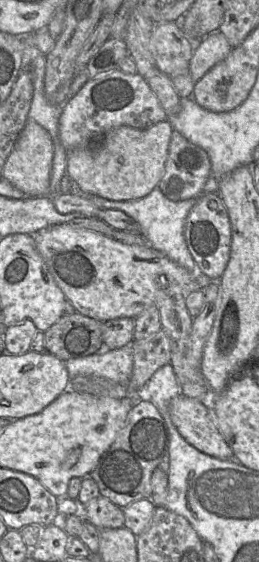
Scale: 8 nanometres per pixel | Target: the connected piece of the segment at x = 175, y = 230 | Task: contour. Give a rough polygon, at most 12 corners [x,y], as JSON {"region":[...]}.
{"region":[[159,187],[141,199],[89,195],[133,218],[154,249],[192,273],[185,220],[199,197],[175,202]]}

